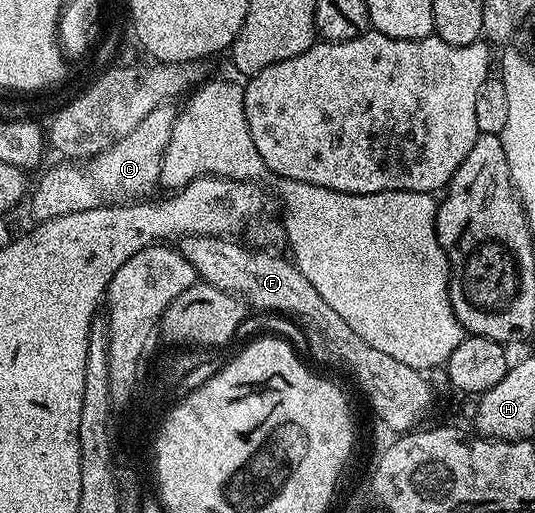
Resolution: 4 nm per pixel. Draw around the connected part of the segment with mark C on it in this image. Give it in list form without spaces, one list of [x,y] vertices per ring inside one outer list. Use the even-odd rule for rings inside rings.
[[[164,104],[153,108],[129,136],[117,140],[109,149],[86,160],[63,160],[60,166],[51,166],[39,179],[34,179],[33,187],[29,196],[29,208],[31,216],[36,223],[48,222],[57,216],[69,216],[69,212],[85,212],[89,208],[106,206],[108,204],[119,204],[124,200],[135,200],[140,196],[147,196],[151,189],[159,186],[161,176],[161,160],[165,156],[165,148],[169,144],[169,136],[173,136],[175,124],[176,107]]]

